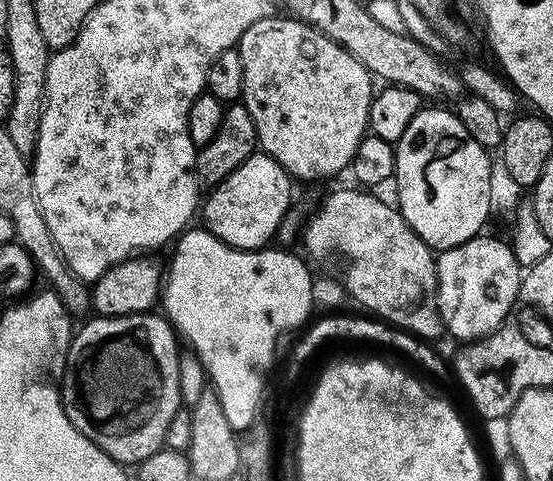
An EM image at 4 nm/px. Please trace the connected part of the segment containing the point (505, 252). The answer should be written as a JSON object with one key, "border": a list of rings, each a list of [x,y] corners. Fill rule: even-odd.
{"border":[[[479,234],[455,248],[439,251],[436,256],[438,270],[438,287],[436,299],[438,313],[442,319],[443,329],[451,332],[458,342],[481,342],[501,328],[507,316],[514,311],[514,303],[522,285],[523,269],[514,257],[511,245],[504,239],[497,240],[494,236]]]}

